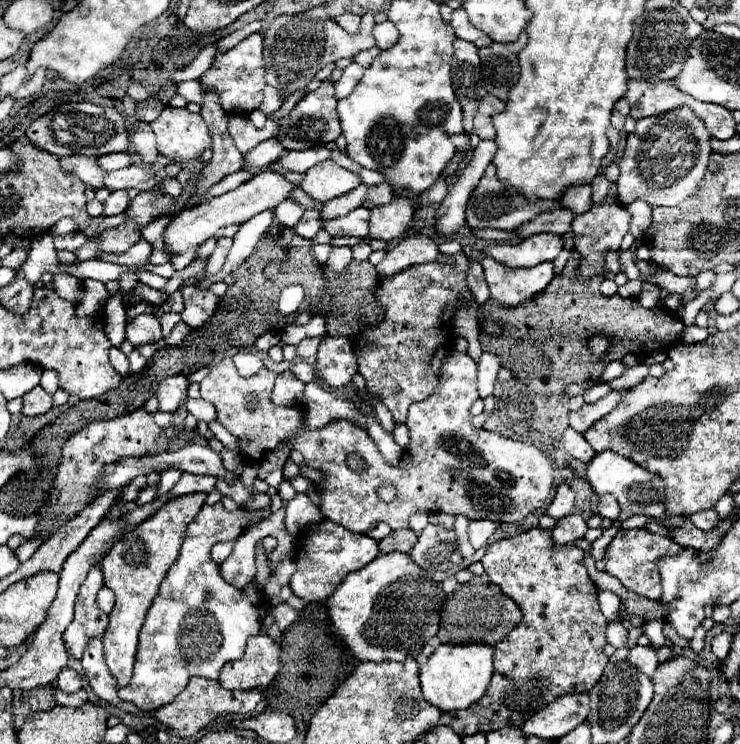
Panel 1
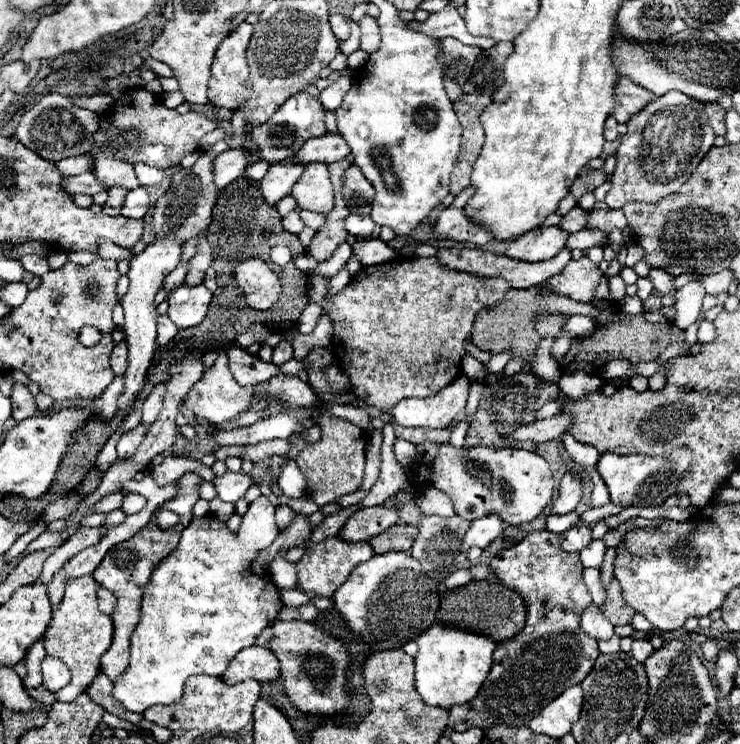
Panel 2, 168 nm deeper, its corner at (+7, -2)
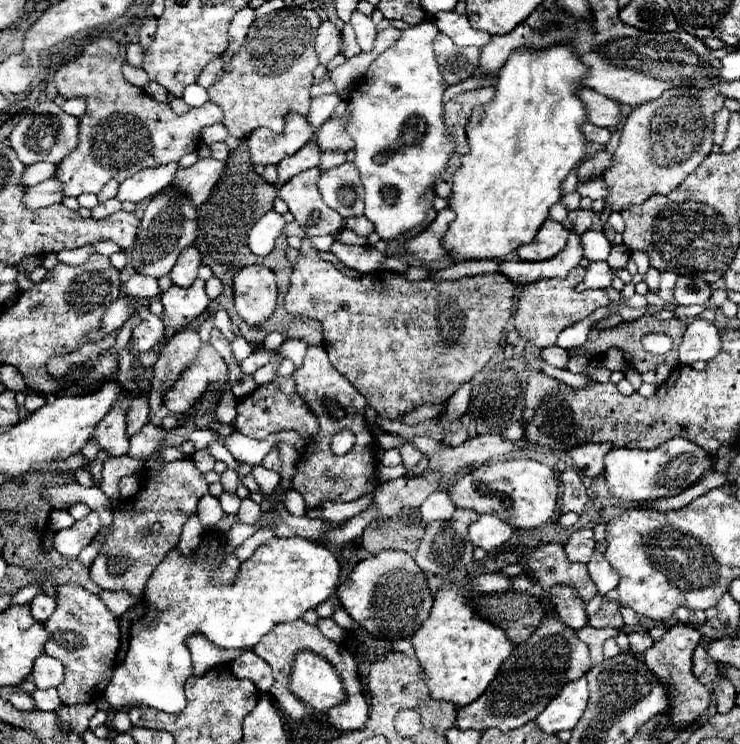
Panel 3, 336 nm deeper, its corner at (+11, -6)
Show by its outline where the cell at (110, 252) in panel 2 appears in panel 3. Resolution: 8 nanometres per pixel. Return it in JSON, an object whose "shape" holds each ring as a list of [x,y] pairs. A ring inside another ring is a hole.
{"shape":[[[82,246],[82,248],[76,248],[76,250],[60,250],[56,254],[58,262],[66,262],[66,264],[82,264],[84,260],[88,260],[88,256],[92,254],[90,246]]]}

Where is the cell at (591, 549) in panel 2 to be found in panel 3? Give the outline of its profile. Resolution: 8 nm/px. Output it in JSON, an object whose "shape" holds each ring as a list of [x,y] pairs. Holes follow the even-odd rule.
{"shape":[[[598,550],[594,552],[592,560],[588,562],[588,572],[590,572],[594,584],[598,586],[598,592],[600,592],[600,594],[610,592],[610,590],[616,588],[618,582],[620,582],[618,572],[608,564],[608,560],[604,558],[604,554],[598,552]]]}

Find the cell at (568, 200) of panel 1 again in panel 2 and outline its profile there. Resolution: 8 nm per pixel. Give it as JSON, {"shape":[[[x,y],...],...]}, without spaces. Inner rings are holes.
{"shape":[[[590,170],[584,172],[584,176],[580,176],[580,180],[576,180],[576,184],[572,184],[570,188],[570,194],[576,198],[576,202],[588,194],[588,192],[594,192],[604,180],[608,180],[608,176],[604,174],[604,170]]]}

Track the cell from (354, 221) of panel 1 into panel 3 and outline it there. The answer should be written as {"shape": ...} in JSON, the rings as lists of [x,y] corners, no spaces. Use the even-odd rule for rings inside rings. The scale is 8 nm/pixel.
{"shape":[[[352,216],[352,218],[346,218],[346,228],[358,232],[360,236],[368,236],[374,232],[374,224],[366,218],[366,216]]]}

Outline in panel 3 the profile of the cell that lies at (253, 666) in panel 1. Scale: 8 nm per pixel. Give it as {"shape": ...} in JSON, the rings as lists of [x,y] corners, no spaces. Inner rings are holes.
{"shape":[[[252,650],[242,652],[230,664],[230,670],[234,672],[236,678],[248,678],[248,680],[252,680],[260,692],[268,692],[270,686],[274,684],[272,668],[268,666],[268,662],[264,662],[260,656],[256,656]]]}

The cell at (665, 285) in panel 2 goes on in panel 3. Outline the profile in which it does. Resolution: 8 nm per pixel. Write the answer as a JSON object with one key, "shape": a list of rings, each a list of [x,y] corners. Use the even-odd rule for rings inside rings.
{"shape":[[[630,252],[630,260],[634,260],[634,264],[638,266],[638,274],[644,278],[646,276],[646,270],[650,268],[648,256],[644,252]]]}

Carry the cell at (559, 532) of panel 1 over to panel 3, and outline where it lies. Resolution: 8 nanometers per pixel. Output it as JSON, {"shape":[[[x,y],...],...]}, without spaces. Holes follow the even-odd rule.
{"shape":[[[582,528],[582,530],[572,532],[572,536],[566,544],[568,560],[588,564],[592,554],[594,554],[594,546],[596,546],[596,542],[594,542],[594,534],[590,528]]]}

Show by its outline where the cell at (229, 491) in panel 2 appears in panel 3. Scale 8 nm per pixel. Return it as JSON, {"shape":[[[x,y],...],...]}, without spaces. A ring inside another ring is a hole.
{"shape":[[[224,492],[220,496],[220,504],[222,504],[222,510],[226,514],[236,514],[238,508],[240,508],[240,498],[236,494],[230,494],[230,492]]]}

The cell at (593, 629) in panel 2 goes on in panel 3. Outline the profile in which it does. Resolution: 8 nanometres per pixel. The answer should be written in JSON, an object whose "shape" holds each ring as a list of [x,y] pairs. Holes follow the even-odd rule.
{"shape":[[[552,586],[550,588],[550,596],[552,602],[556,606],[556,612],[560,616],[560,620],[578,630],[584,628],[588,624],[588,616],[584,612],[584,602],[576,596],[576,590],[570,586]]]}

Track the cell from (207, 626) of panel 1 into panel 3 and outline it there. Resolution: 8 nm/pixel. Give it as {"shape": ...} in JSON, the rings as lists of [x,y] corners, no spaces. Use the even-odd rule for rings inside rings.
{"shape":[[[208,534],[200,548],[192,556],[180,556],[174,548],[172,554],[162,560],[162,564],[152,572],[146,590],[144,590],[144,608],[146,614],[132,624],[130,648],[126,652],[124,662],[114,668],[114,676],[104,690],[104,698],[112,704],[114,710],[122,710],[126,704],[150,706],[162,712],[182,712],[186,706],[184,700],[184,684],[192,676],[192,658],[184,640],[192,634],[204,634],[210,642],[220,648],[236,648],[250,650],[254,648],[262,636],[266,636],[280,622],[294,622],[304,616],[306,610],[316,608],[336,594],[340,584],[340,562],[338,558],[324,546],[304,538],[274,538],[256,548],[256,552],[240,564],[238,578],[230,586],[212,584],[212,576],[222,564],[220,558],[220,540]]]}

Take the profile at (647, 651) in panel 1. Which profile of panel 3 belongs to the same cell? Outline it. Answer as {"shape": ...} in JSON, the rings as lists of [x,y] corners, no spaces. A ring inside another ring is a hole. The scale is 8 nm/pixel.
{"shape":[[[630,632],[628,638],[630,638],[630,650],[634,654],[642,654],[654,642],[648,632]]]}

